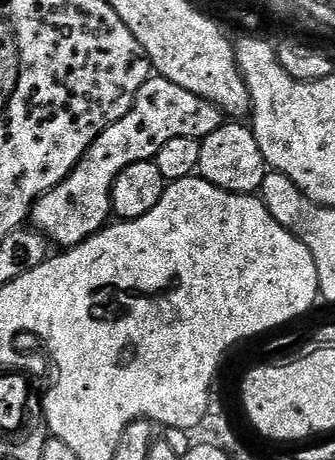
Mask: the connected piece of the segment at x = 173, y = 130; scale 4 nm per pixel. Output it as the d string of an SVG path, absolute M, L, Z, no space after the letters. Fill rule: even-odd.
M152 75L140 87L136 95L136 103L124 119L116 119L108 131L104 131L84 151L80 163L52 191L48 191L34 205L32 214L33 228L43 233L47 241L63 250L74 249L84 243L92 235L105 229L112 214L112 187L124 171L124 167L132 167L132 163L152 161L154 156L168 143L168 139L181 137L203 138L212 135L224 124L224 114L212 103L201 101L192 91L184 91L184 87L176 87L167 77Z

